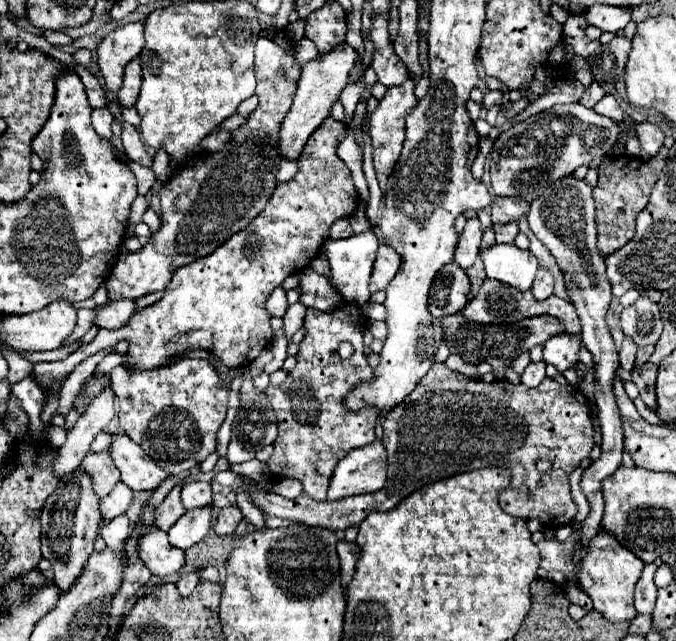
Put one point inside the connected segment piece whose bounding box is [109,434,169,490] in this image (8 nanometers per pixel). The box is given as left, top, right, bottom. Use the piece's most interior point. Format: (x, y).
(138, 471)

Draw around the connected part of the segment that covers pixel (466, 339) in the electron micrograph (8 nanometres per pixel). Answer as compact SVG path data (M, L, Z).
M461 312L453 314L453 316L445 316L443 328L445 328L445 340L447 340L451 354L459 354L459 356L463 356L463 360L473 362L473 364L487 360L495 368L495 372L503 372L503 370L499 370L503 364L509 366L519 354L531 350L537 344L545 344L551 336L565 332L563 324L553 316L525 318L515 324L485 324L483 326L483 324L465 320Z

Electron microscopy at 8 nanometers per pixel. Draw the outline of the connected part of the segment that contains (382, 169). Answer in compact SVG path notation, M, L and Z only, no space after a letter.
M407 78L401 86L393 86L387 90L387 94L379 100L377 110L371 114L369 122L367 122L367 132L371 136L371 144L373 144L373 166L377 170L377 180L387 180L387 176L393 172L393 166L401 154L403 148L403 140L405 140L405 116L409 112L409 108L413 108L413 104L417 104L417 96L415 96L415 80Z

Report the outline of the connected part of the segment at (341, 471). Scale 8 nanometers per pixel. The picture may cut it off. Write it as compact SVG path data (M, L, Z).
M375 440L349 452L349 456L345 456L341 464L337 464L327 500L341 500L355 494L377 492L385 486L385 480L387 452L381 440Z

